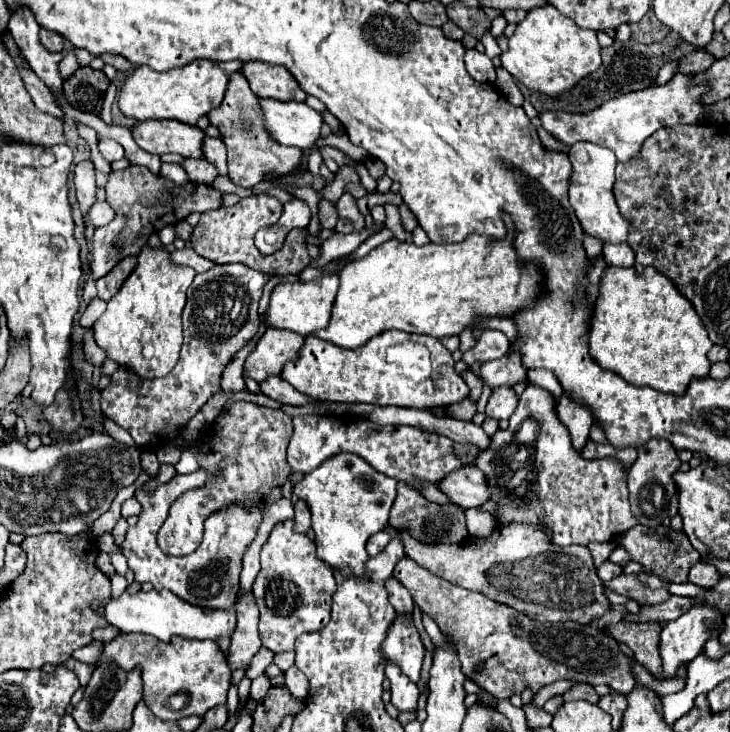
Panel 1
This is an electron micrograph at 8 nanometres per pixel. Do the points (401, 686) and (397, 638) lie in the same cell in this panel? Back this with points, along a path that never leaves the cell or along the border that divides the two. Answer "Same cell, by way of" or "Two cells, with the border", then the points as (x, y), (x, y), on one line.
Two cells, with the border (385, 664), (395, 663), (397, 665), (397, 668), (400, 668), (402, 670), (402, 673), (404, 673), (406, 677), (409, 677), (414, 683), (417, 683)

